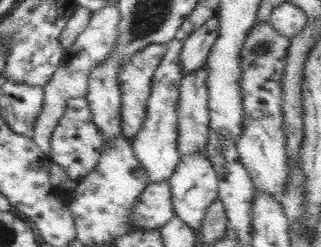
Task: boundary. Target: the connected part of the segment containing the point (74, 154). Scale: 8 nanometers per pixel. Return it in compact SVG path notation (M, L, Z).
M85 97L70 98L64 115L59 118L58 125L52 131L50 137L52 153L49 159L52 163L58 163L63 167L68 179L79 181L98 165L104 142L100 128L92 120L92 110L88 100Z

